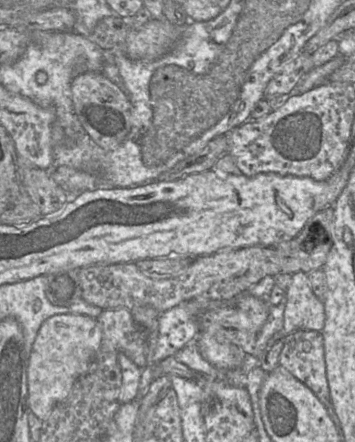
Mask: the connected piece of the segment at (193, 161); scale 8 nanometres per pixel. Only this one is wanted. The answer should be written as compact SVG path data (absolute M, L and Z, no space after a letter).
M225 135L210 140L207 145L195 155L192 155L174 167L162 173L156 181L169 182L182 179L185 176L210 171L217 160L228 151Z

